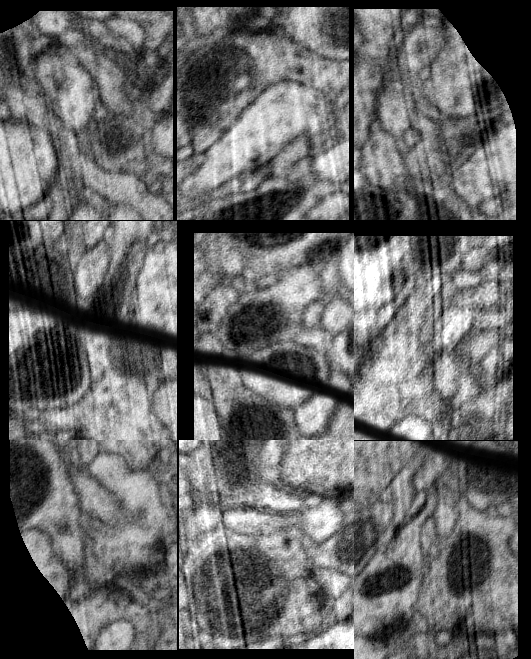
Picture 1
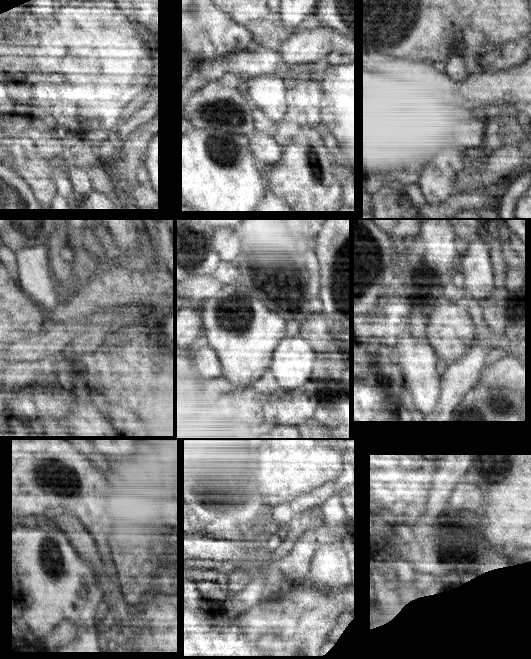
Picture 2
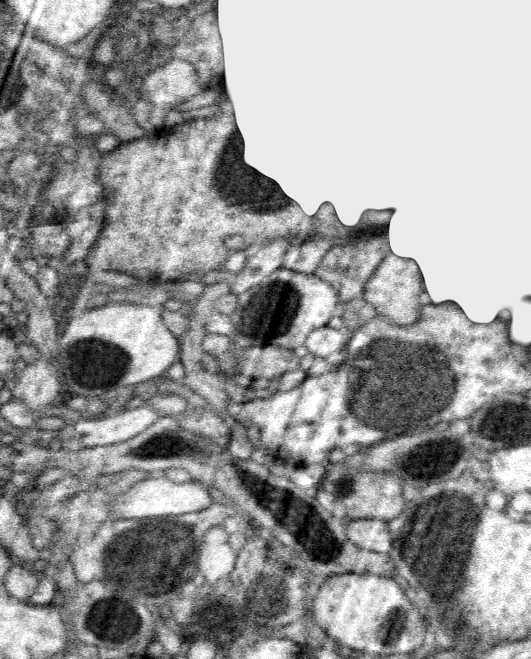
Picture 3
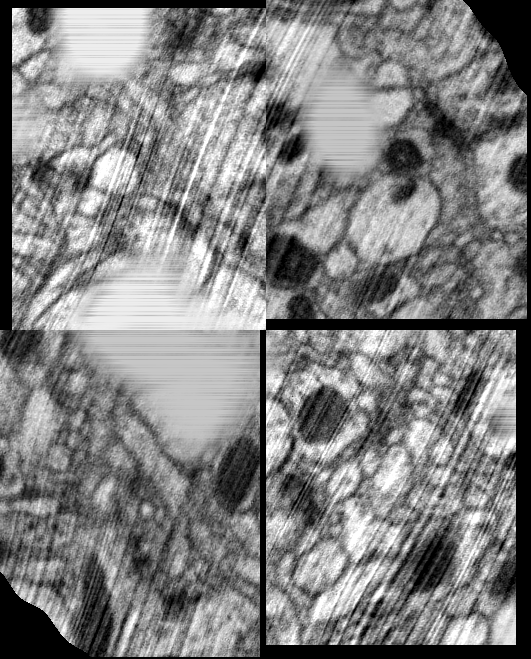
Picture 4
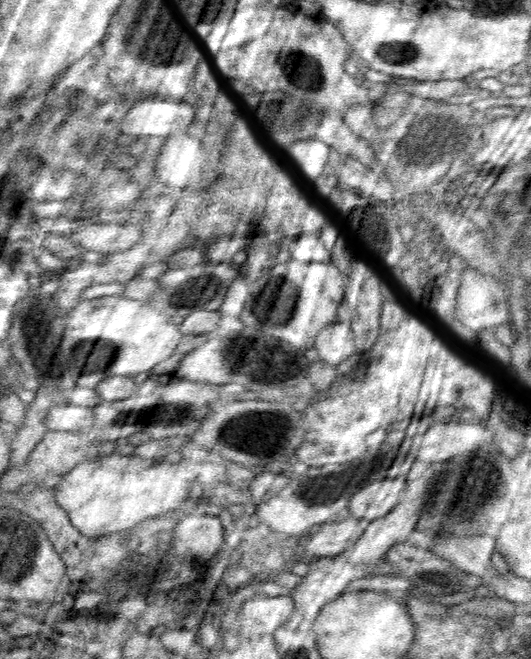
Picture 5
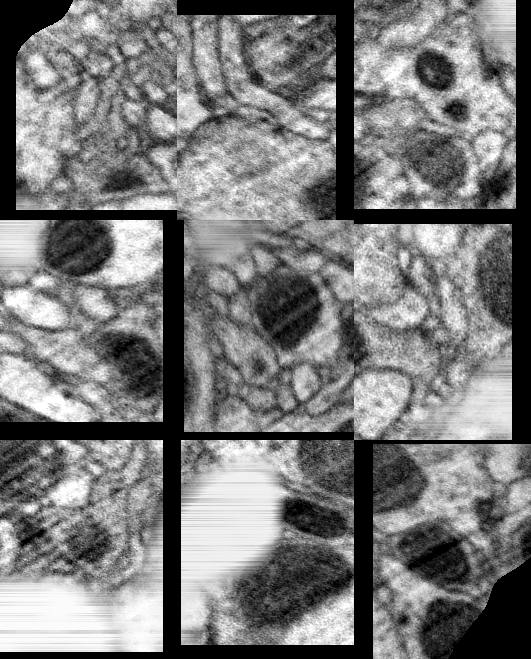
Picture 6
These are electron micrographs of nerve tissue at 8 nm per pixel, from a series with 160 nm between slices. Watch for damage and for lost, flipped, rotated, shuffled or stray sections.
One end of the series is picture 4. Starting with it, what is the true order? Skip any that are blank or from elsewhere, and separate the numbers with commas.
4, 2, 5, 1, 6, 3

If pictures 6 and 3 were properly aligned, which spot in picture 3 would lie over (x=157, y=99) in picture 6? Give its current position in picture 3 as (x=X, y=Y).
(x=40, y=217)

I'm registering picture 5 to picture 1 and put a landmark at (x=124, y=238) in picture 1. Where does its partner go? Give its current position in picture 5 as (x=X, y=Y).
(x=334, y=498)

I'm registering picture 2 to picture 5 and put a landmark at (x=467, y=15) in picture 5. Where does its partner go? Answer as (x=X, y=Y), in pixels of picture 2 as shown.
(x=44, y=635)

